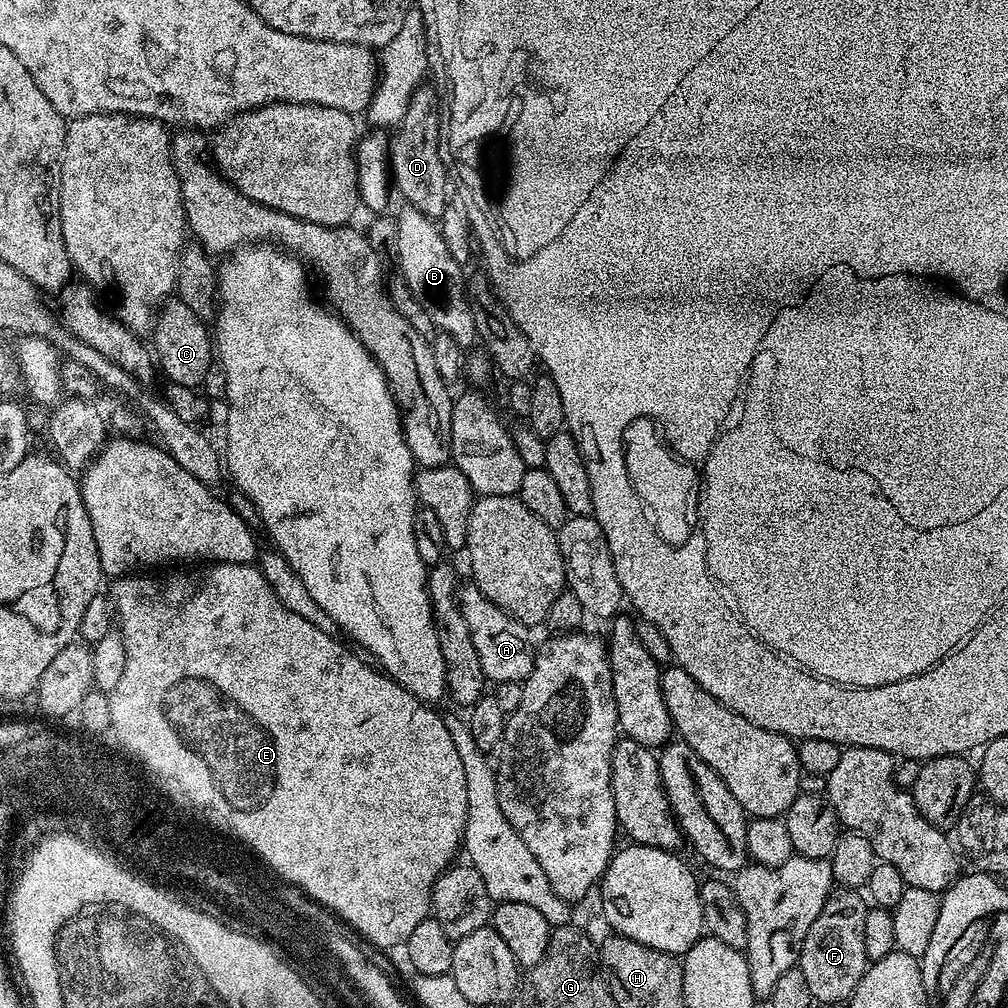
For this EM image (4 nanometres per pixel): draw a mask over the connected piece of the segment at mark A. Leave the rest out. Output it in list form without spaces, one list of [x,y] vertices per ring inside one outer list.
[[[474,586],[461,587],[458,592],[461,614],[465,616],[466,624],[475,635],[478,658],[482,670],[489,681],[496,684],[506,682],[521,682],[527,680],[530,670],[536,661],[536,652],[532,648],[532,636],[527,627],[515,620],[509,612],[504,612],[482,590]]]

